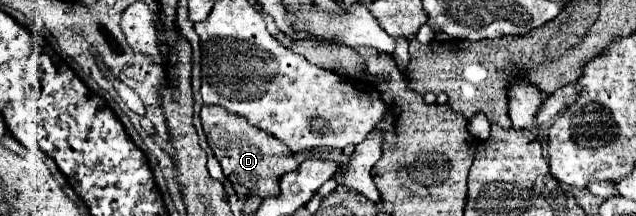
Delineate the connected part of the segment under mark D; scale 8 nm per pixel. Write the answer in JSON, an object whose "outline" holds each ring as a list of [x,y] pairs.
{"outline":[[[203,106],[201,122],[209,146],[223,168],[223,174],[233,184],[239,196],[259,196],[259,198],[279,196],[281,176],[299,168],[299,162],[293,158],[289,148],[281,144],[281,140],[267,136],[259,128],[251,126],[245,118],[231,114],[221,106]]]}

